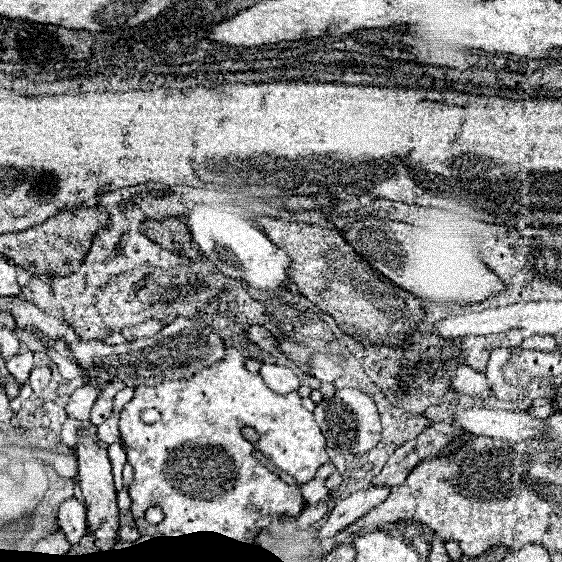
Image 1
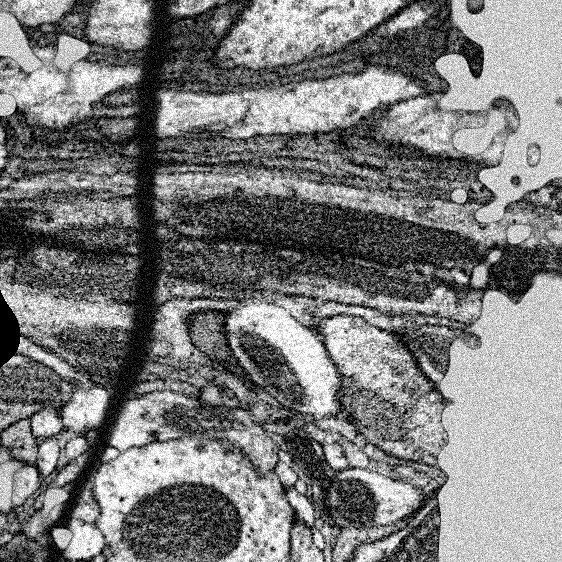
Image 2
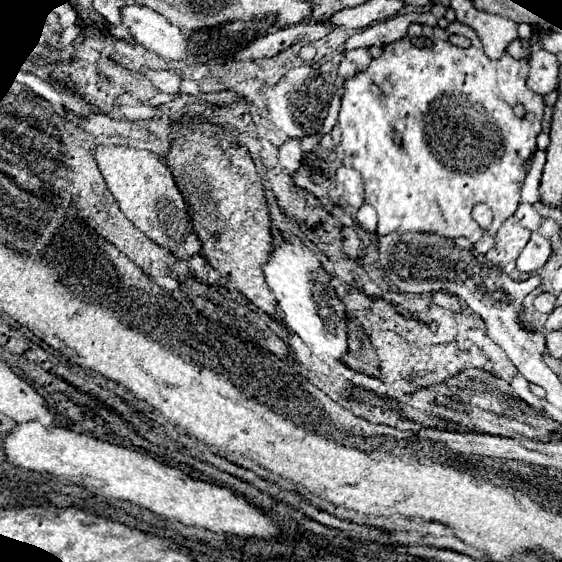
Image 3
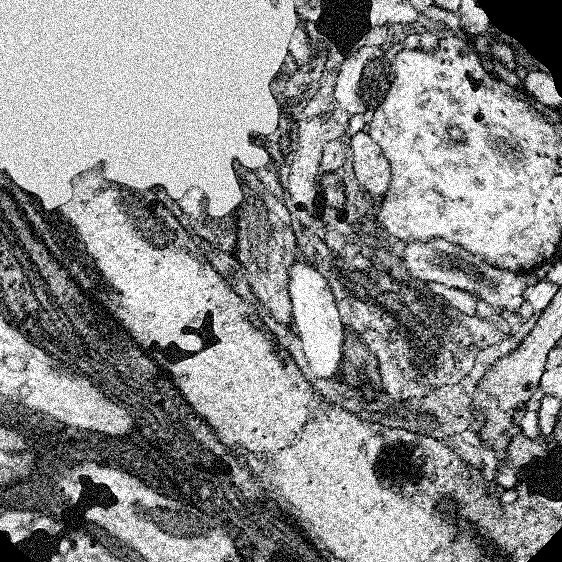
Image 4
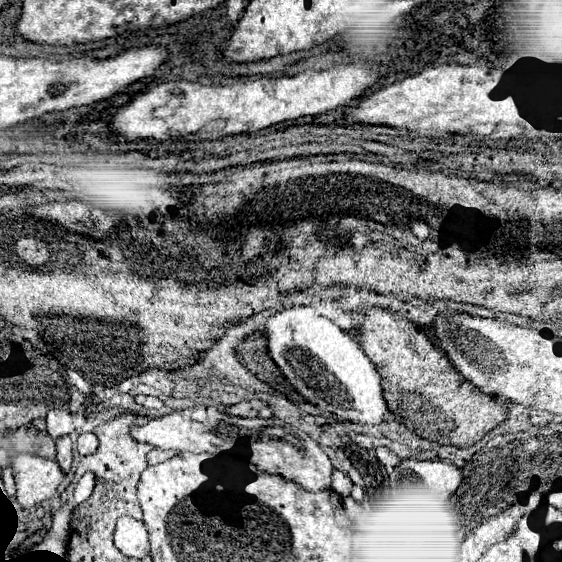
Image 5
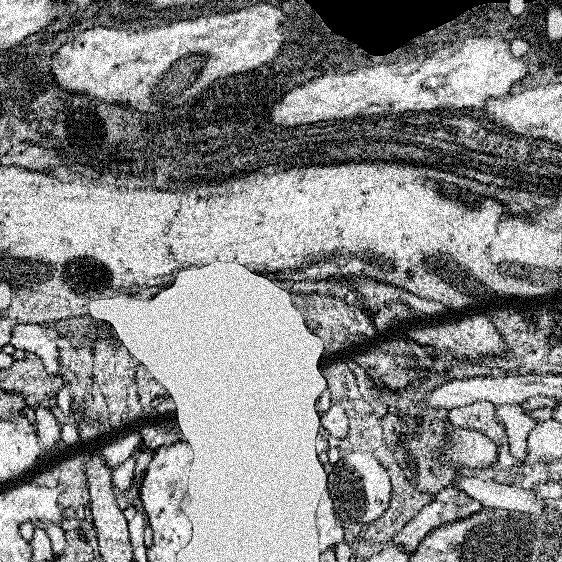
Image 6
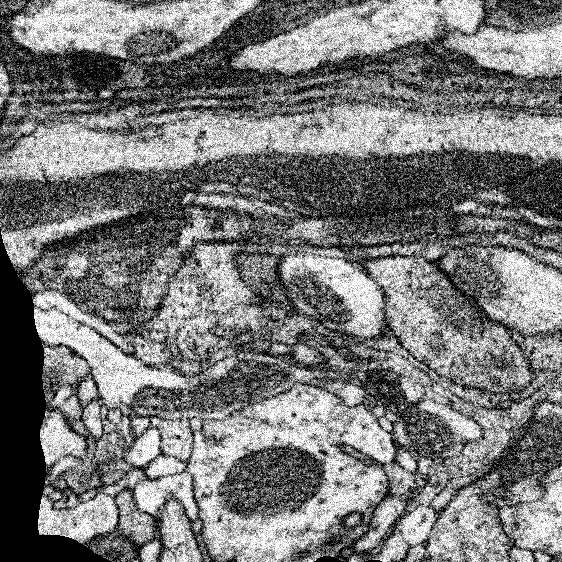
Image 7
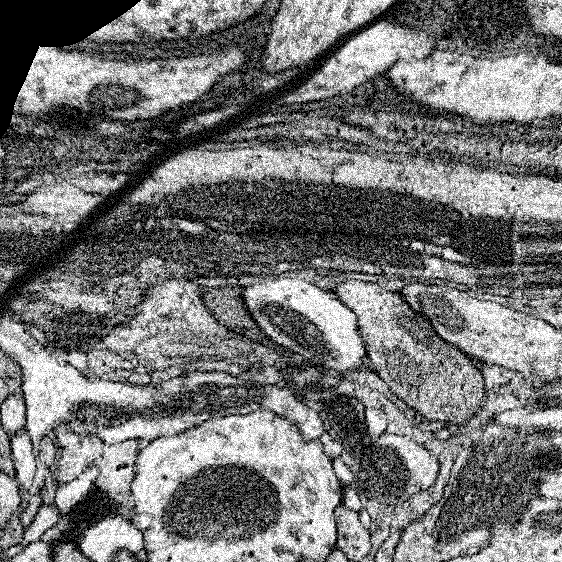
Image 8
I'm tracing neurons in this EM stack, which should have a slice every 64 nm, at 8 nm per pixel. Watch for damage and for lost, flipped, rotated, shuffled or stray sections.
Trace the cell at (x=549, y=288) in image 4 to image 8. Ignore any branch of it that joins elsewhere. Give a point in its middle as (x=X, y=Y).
(x=70, y=497)

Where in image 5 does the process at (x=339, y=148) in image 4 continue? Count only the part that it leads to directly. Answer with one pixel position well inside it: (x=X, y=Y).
(x=388, y=458)

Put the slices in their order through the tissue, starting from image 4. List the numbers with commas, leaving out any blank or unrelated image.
4, 6, 1, 3, 7, 8, 2, 5

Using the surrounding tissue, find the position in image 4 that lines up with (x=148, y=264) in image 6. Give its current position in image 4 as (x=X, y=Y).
(x=343, y=432)

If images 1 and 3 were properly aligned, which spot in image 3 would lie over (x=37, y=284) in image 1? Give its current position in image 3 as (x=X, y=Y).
(x=506, y=383)

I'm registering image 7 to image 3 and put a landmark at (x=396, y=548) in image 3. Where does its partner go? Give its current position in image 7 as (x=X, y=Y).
(x=130, y=92)

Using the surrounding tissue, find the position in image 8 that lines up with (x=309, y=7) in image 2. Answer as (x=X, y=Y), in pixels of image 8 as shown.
(x=320, y=4)

